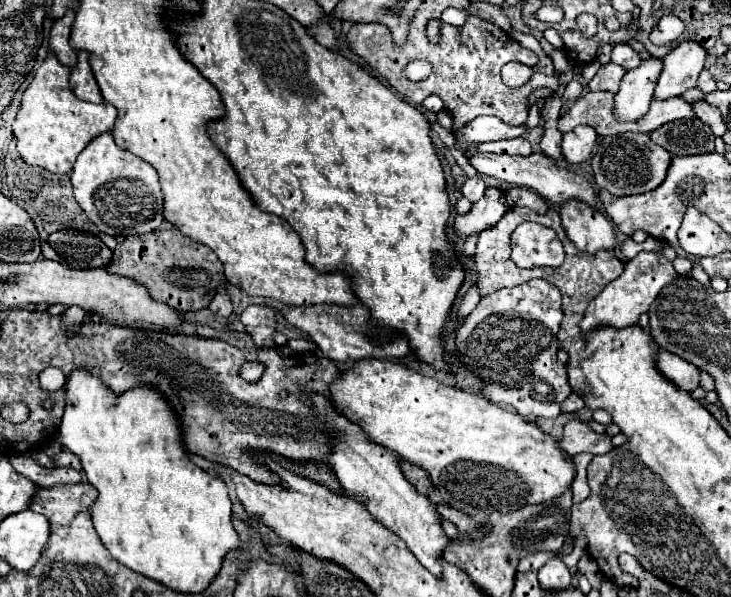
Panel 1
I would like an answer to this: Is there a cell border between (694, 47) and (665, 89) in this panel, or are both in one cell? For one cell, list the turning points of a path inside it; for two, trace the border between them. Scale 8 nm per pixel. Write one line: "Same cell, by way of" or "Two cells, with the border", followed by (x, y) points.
Same cell, by way of (687, 64)

